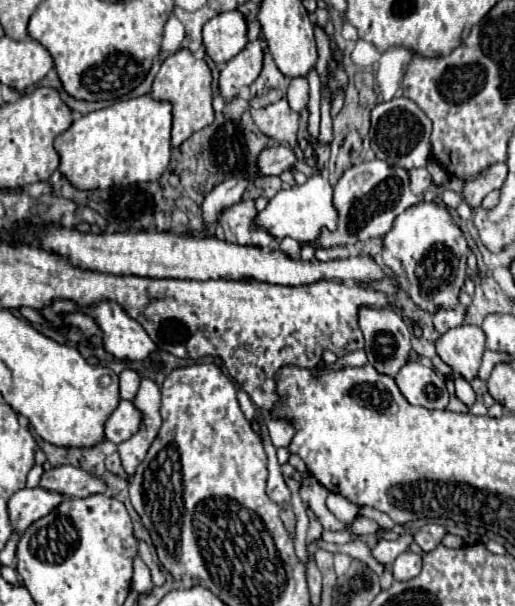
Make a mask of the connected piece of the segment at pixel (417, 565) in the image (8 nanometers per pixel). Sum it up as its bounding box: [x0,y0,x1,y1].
[394,552,422,580]

